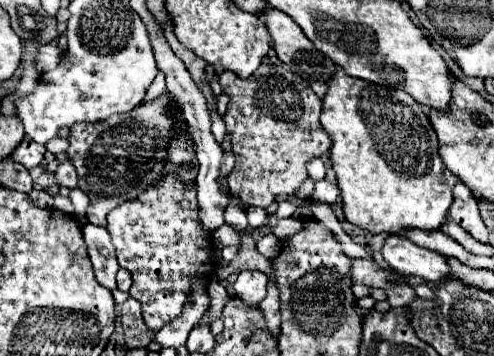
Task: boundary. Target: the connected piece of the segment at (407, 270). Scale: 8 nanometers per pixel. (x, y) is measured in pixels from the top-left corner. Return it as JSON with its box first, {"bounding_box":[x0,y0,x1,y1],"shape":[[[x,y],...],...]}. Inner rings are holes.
{"bounding_box":[383,237,451,283],"shape":[[[387,237],[383,247],[383,259],[399,275],[415,275],[427,283],[439,283],[451,277],[447,257],[415,245],[407,237]]]}

